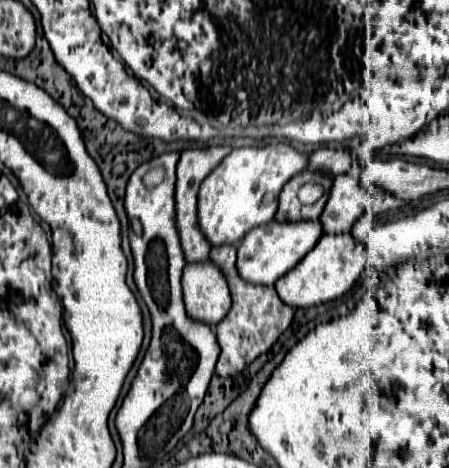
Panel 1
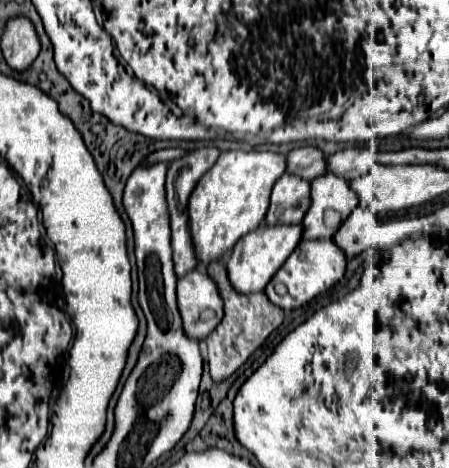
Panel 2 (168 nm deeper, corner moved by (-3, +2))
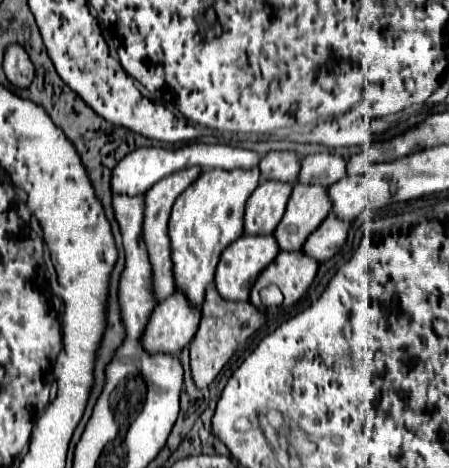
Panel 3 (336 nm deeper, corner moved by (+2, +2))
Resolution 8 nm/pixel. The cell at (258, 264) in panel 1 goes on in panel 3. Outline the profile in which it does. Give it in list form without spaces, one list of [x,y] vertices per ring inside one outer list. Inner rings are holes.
[[[243,235],[243,237],[239,237],[221,253],[221,259],[219,259],[219,265],[215,271],[217,293],[229,301],[247,301],[249,289],[255,283],[257,275],[277,257],[277,253],[279,253],[279,247],[277,247],[277,241],[273,235],[263,235],[263,237]]]

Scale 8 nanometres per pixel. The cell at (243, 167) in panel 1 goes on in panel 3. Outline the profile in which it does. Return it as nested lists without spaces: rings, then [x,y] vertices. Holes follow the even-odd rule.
[[[259,167],[253,169],[211,169],[199,175],[197,181],[193,181],[175,201],[169,217],[169,241],[171,241],[171,261],[173,261],[173,277],[175,277],[175,287],[181,291],[187,301],[193,307],[201,307],[205,289],[213,281],[215,267],[219,263],[219,257],[223,249],[239,239],[243,235],[243,213],[245,213],[245,203],[251,195],[251,191],[259,185]]]

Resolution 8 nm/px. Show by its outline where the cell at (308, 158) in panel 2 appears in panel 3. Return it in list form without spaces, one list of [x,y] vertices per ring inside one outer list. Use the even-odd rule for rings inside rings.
[[[269,151],[261,161],[261,179],[267,181],[287,181],[293,183],[301,169],[299,157],[291,151]]]

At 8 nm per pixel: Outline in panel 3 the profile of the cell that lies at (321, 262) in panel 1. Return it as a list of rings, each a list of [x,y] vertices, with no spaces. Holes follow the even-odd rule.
[[[303,251],[299,253],[279,253],[275,257],[275,261],[271,265],[267,265],[267,269],[263,269],[257,277],[257,281],[251,287],[251,297],[249,303],[253,303],[257,309],[261,305],[259,299],[259,291],[273,283],[281,289],[281,293],[285,295],[283,305],[293,305],[297,303],[305,291],[309,289],[309,285],[313,283],[317,273],[317,261],[307,257]]]

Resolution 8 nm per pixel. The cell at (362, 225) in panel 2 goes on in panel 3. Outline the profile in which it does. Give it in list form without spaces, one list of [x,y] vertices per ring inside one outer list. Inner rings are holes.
[[[329,215],[319,225],[319,229],[315,229],[315,233],[311,233],[311,237],[307,237],[307,241],[303,245],[305,255],[313,257],[319,263],[331,259],[343,247],[345,239],[347,239],[347,231],[349,231],[349,223]]]

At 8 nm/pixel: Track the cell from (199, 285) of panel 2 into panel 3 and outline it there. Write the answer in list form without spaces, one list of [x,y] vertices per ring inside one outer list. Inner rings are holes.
[[[173,293],[163,303],[159,303],[149,317],[143,337],[139,337],[147,353],[171,353],[177,355],[189,345],[195,329],[199,325],[201,311],[193,309],[181,293]]]

